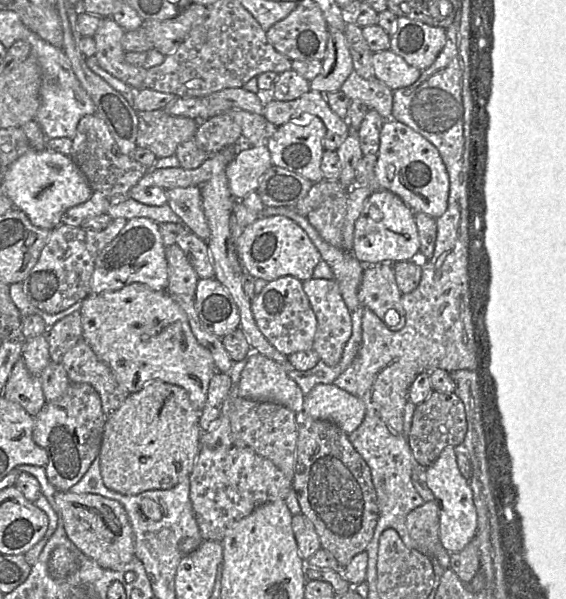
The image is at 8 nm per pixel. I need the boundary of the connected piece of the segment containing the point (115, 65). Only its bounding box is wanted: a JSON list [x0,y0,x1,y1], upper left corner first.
[95,17,147,89]

